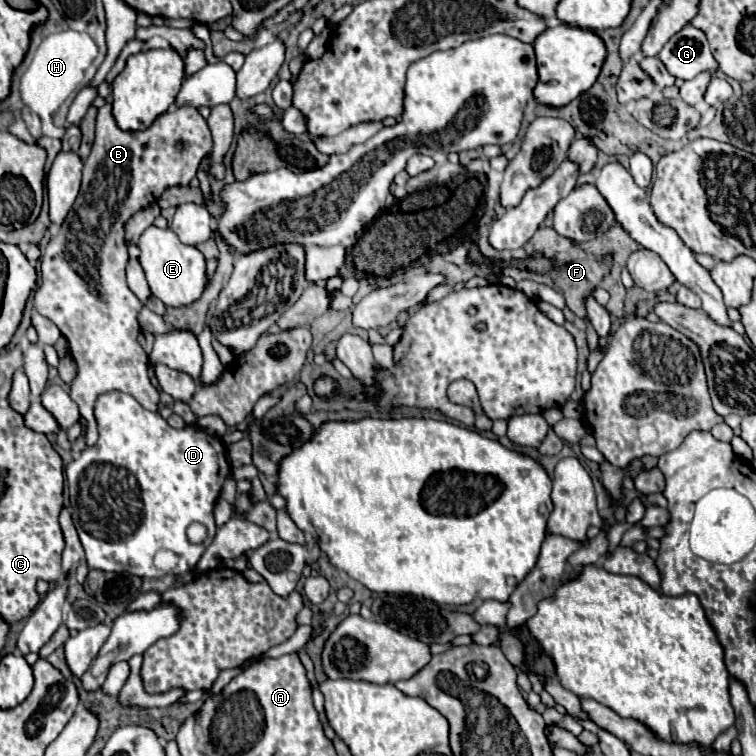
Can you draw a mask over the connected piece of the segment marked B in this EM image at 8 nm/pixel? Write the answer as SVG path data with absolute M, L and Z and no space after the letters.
M110 105L98 109L96 115L96 137L92 143L92 151L84 161L82 173L82 189L74 203L74 209L68 213L66 223L60 227L58 235L48 243L46 253L40 259L40 283L34 291L34 307L48 317L60 333L68 339L70 353L78 365L78 375L72 381L70 397L78 405L80 415L86 423L86 445L96 443L96 419L92 413L92 405L100 393L106 391L122 391L132 395L144 409L158 409L156 387L148 377L148 355L138 343L140 325L136 321L138 311L142 309L142 301L130 291L126 283L126 263L128 251L124 243L124 223L148 203L156 201L164 193L164 189L174 185L188 185L196 177L196 169L200 165L200 157L204 153L212 153L212 135L204 121L204 117L188 105L172 107L144 131L122 131L112 113Z

